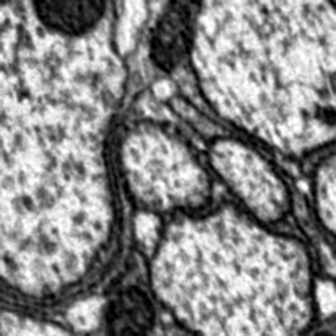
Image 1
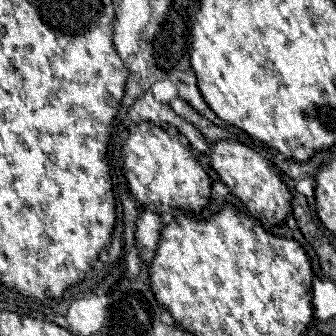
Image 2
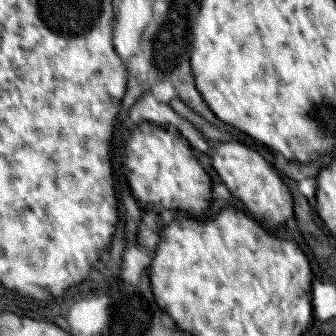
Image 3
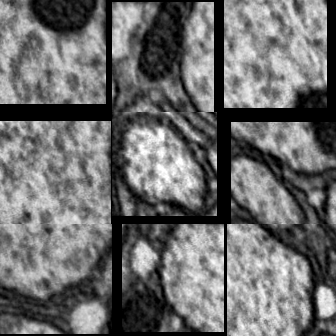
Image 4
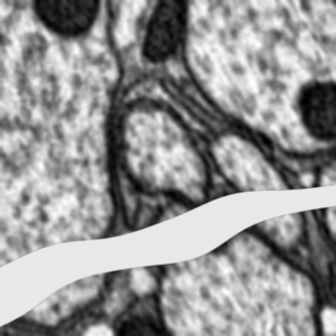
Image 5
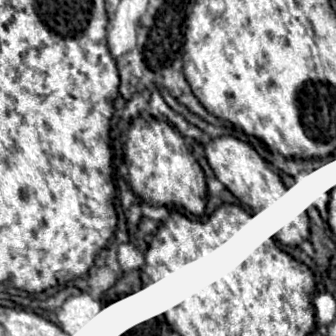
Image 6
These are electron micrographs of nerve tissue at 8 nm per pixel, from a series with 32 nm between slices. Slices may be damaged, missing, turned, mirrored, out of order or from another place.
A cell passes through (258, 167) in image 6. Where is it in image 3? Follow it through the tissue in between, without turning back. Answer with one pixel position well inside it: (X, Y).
(265, 194)

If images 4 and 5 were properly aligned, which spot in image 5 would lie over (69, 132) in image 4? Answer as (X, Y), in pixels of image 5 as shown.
(67, 117)

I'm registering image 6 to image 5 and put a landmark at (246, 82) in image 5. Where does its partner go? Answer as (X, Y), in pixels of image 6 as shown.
(242, 85)

